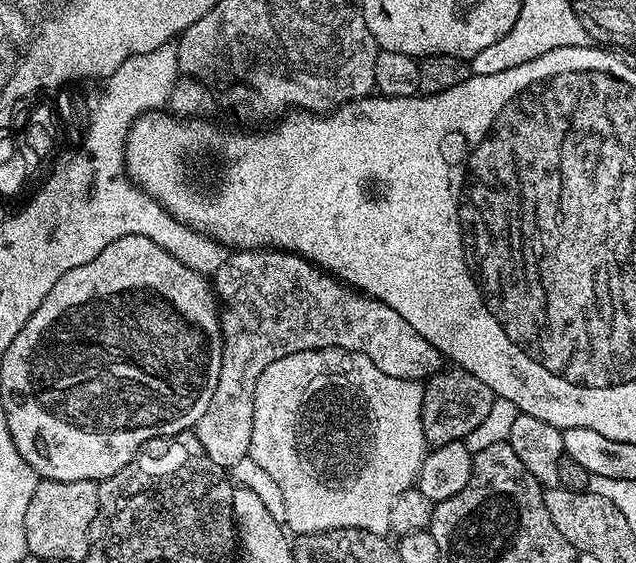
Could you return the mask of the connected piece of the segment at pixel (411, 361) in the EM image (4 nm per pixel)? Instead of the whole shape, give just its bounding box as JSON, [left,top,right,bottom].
[195,249,443,467]

